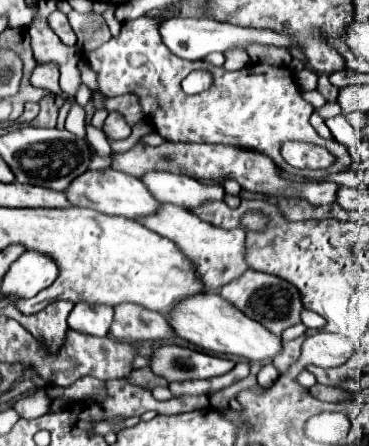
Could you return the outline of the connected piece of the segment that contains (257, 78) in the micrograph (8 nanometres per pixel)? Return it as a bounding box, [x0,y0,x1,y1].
[83,16,353,178]

